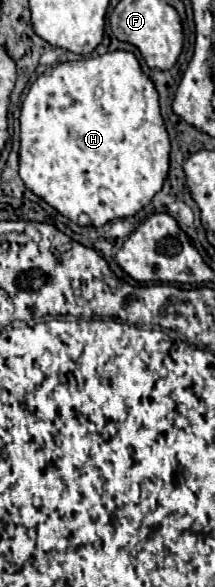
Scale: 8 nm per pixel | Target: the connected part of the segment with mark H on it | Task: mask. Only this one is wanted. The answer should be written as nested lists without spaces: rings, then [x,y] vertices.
[[[125,50],[107,52],[103,56],[93,56],[93,58],[87,58],[87,60],[77,60],[77,62],[63,62],[63,64],[57,64],[55,68],[51,68],[49,72],[41,74],[33,82],[29,94],[25,96],[25,100],[21,104],[21,116],[19,116],[19,122],[21,122],[19,176],[21,176],[21,180],[25,182],[27,190],[31,190],[35,196],[43,198],[49,206],[53,206],[59,214],[63,214],[71,222],[81,222],[85,226],[103,226],[103,224],[107,224],[109,220],[115,220],[115,218],[135,216],[161,190],[163,180],[167,178],[167,170],[169,170],[171,142],[169,142],[165,122],[163,122],[161,112],[159,112],[159,96],[157,96],[157,90],[155,90],[153,82],[143,74],[135,54],[125,52]]]

